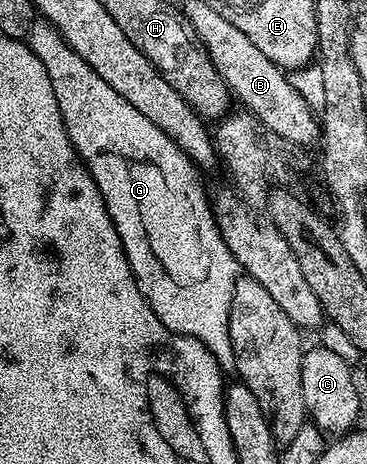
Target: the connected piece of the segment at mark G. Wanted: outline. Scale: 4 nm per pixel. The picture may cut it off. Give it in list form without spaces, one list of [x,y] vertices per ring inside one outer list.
[[[43,18],[34,19],[27,37],[27,47],[32,50],[35,58],[39,58],[41,71],[47,74],[50,93],[57,99],[57,115],[65,124],[69,140],[76,148],[78,156],[85,161],[86,168],[95,178],[95,182],[99,186],[99,194],[103,194],[107,214],[123,242],[123,250],[127,254],[127,262],[133,271],[133,277],[136,278],[151,310],[155,310],[159,322],[163,322],[163,326],[167,326],[167,330],[203,342],[207,346],[207,350],[211,350],[211,354],[223,370],[232,369],[234,363],[233,347],[229,337],[229,303],[235,294],[235,282],[239,279],[239,265],[237,259],[231,254],[231,250],[227,250],[227,242],[223,240],[221,229],[217,226],[215,208],[209,205],[209,196],[205,193],[200,178],[197,177],[199,172],[193,161],[182,152],[181,147],[173,139],[167,134],[163,134],[163,130],[159,130],[159,126],[155,126],[155,122],[151,122],[151,118],[143,118],[143,114],[139,114],[139,110],[135,110],[135,106],[131,106],[127,102],[127,98],[115,94],[115,90],[111,90],[111,86],[107,86],[107,82],[103,82],[103,78],[99,78],[99,74],[95,74],[95,70],[91,70],[91,66],[87,62],[83,62],[83,58],[79,58],[79,54],[75,54],[75,50],[71,50],[71,46],[65,44],[65,39],[59,34],[59,30],[55,30],[55,26],[51,26]]]

